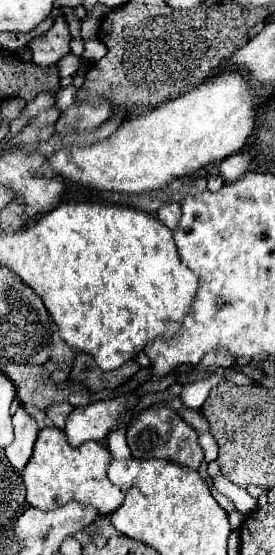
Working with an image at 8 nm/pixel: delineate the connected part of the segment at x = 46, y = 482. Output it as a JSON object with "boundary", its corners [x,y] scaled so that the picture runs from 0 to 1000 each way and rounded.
{"boundary":[[[153,771],[109,822],[109,836],[80,847],[80,865],[95,872],[95,901],[109,912],[145,919],[189,919],[247,905],[284,905],[342,912],[356,926],[400,926],[429,919],[451,905],[451,883],[415,876],[385,858],[385,840],[400,836],[400,811],[356,796],[305,796],[262,807],[240,793],[240,778],[218,771]]]}

